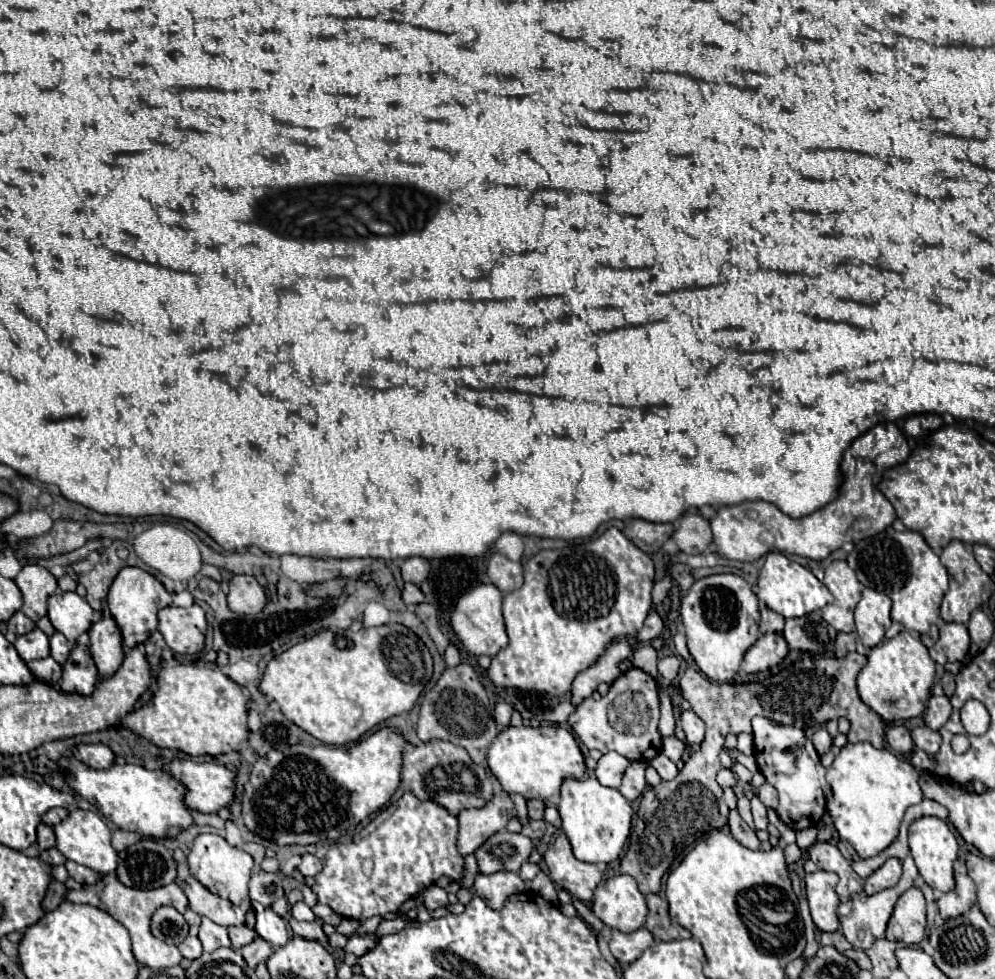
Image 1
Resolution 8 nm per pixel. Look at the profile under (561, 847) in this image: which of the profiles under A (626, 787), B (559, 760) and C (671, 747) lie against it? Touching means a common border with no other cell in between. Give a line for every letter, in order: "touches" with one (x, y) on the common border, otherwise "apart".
A: apart
B: apart
C: apart

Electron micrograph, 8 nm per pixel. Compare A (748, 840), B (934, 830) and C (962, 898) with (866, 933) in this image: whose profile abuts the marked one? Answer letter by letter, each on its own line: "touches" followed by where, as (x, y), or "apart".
A: apart
B: touches (915, 864)
C: apart

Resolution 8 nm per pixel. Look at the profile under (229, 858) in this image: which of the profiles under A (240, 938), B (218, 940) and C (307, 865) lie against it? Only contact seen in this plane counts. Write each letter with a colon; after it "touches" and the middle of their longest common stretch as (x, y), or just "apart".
A: apart
B: apart
C: apart

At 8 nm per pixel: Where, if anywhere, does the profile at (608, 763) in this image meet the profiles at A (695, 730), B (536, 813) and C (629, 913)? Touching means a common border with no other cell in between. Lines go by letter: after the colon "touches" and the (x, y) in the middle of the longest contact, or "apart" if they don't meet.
A: apart
B: apart
C: apart

